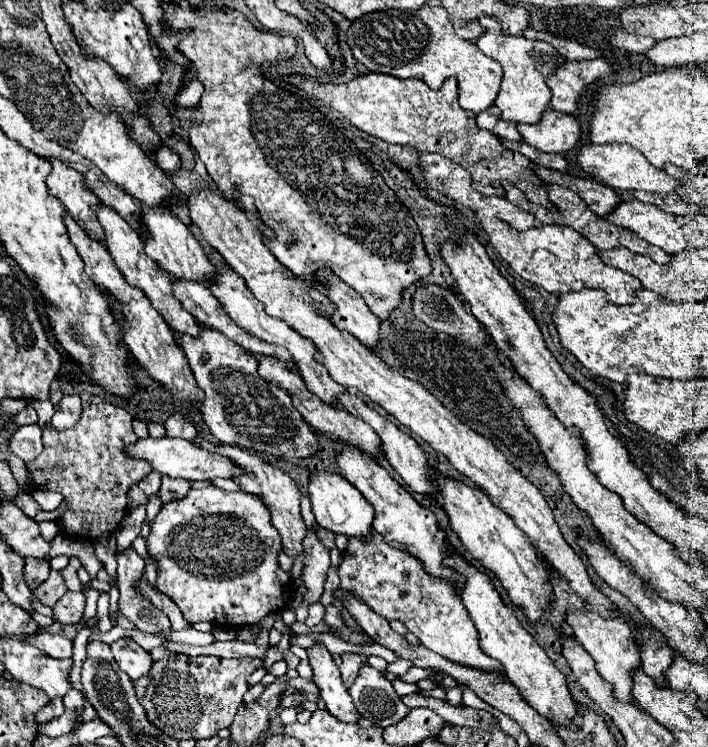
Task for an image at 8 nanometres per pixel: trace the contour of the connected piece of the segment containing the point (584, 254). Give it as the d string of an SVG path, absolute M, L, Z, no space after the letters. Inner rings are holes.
M491 216L481 218L481 228L487 232L491 246L501 254L501 258L523 278L537 286L541 286L547 292L557 294L559 290L583 290L583 288L599 288L611 296L611 300L635 300L635 290L641 288L641 282L633 278L627 272L621 272L617 268L611 268L603 264L603 260L597 256L597 250L593 244L573 232L573 228L567 226L535 226L531 230L515 230L503 220ZM619 294L627 294L629 298L615 298Z

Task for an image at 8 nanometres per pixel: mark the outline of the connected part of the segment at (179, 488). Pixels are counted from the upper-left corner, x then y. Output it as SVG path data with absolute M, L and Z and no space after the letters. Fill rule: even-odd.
M163 476L163 484L159 488L159 498L163 504L167 504L171 500L179 500L181 496L187 496L189 490L191 490L191 482Z

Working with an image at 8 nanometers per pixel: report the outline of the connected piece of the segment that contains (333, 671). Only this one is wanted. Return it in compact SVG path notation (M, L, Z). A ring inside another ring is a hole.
M317 644L313 648L307 648L307 654L313 668L313 680L321 692L321 698L327 704L327 710L341 722L355 724L361 718L361 714L357 712L347 688L343 686L339 668L335 666L327 648Z

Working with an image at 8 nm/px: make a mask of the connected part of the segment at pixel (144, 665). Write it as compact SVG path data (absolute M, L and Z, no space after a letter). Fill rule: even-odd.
M121 638L111 644L111 652L113 652L113 658L119 664L119 668L125 670L133 682L139 680L141 676L149 674L153 660L151 660L149 652L145 652L137 642L133 642L129 638Z

